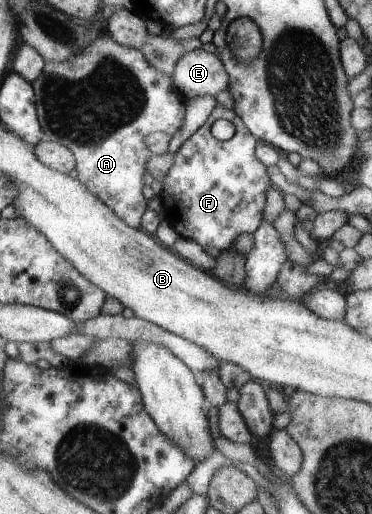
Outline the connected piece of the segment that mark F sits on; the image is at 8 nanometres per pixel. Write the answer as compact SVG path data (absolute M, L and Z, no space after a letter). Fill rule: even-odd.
M216 105L203 125L184 141L174 158L174 165L162 183L163 191L160 194L164 207L164 220L172 225L179 236L194 240L202 247L213 246L220 251L227 251L233 248L234 241L241 234L258 230L263 221L267 190L274 186L268 177L267 166L264 166L255 155L258 141L253 134L250 134L234 109L221 105ZM218 118L225 118L234 124L235 132L229 140L218 140L210 132L212 124Z

